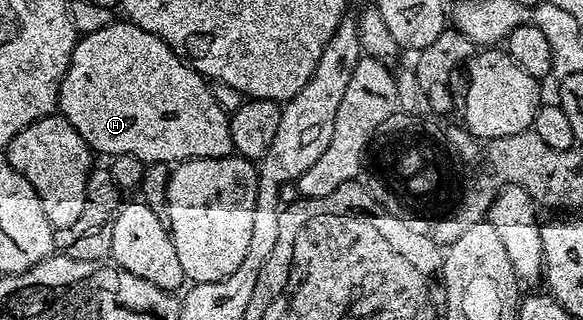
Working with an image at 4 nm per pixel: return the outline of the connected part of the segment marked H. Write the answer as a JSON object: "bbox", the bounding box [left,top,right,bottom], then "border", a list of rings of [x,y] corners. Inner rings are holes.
{"bbox":[58,19,233,163],"border":[[[127,19],[113,20],[102,31],[85,33],[77,40],[60,84],[58,109],[96,155],[134,155],[146,163],[179,163],[196,157],[226,157],[233,152],[229,114],[215,101],[206,78],[188,62],[181,61],[158,35],[142,31],[142,27]]]}

